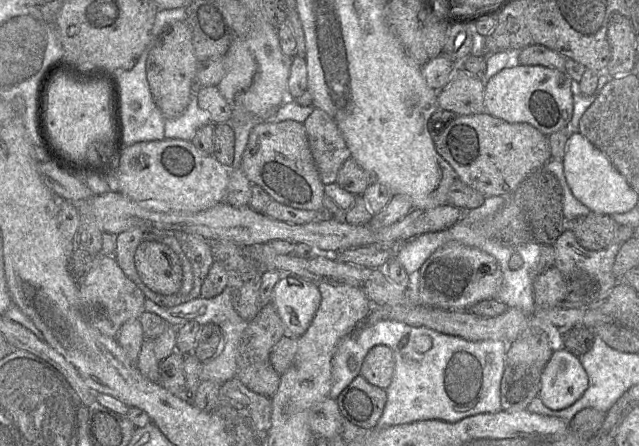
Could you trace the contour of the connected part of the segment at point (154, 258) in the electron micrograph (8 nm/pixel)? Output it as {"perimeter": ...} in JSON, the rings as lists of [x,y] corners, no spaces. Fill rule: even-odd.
{"perimeter":[[[144,241],[135,251],[134,263],[143,284],[151,291],[173,295],[180,290],[182,266],[169,246],[157,241]]]}

